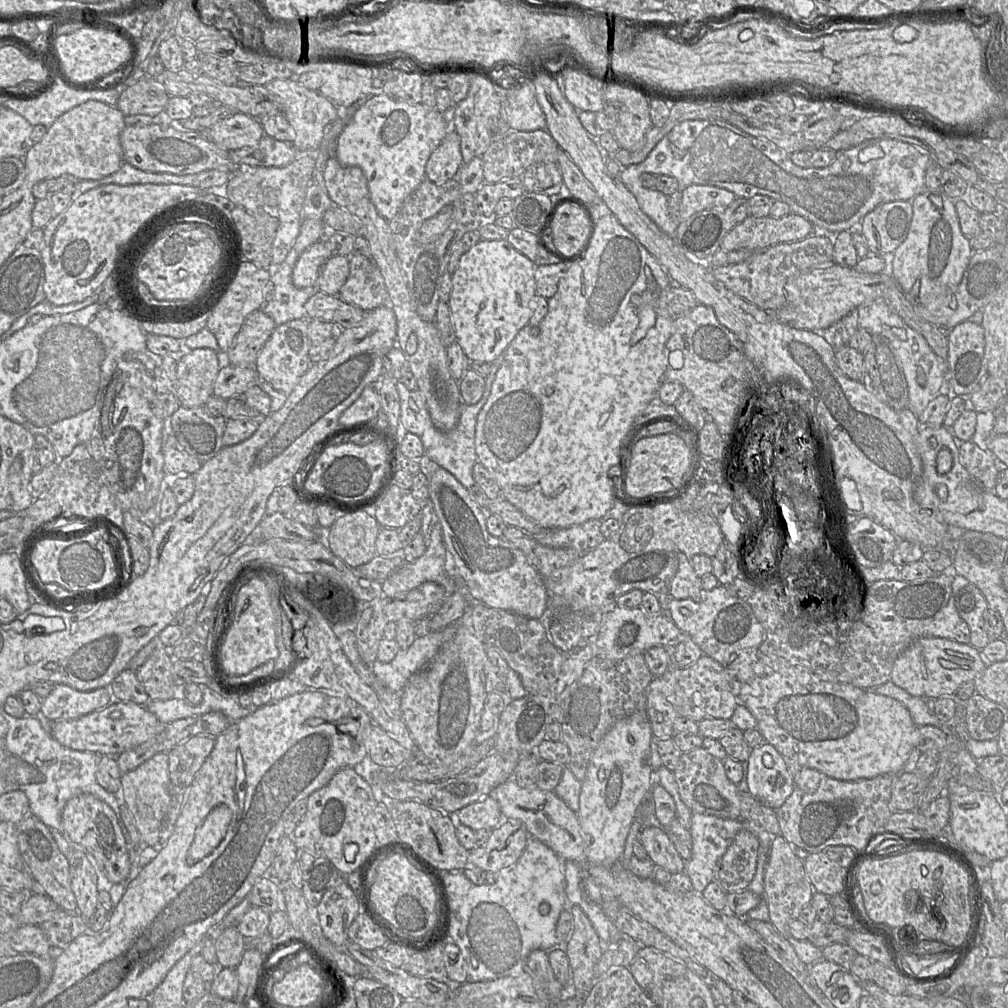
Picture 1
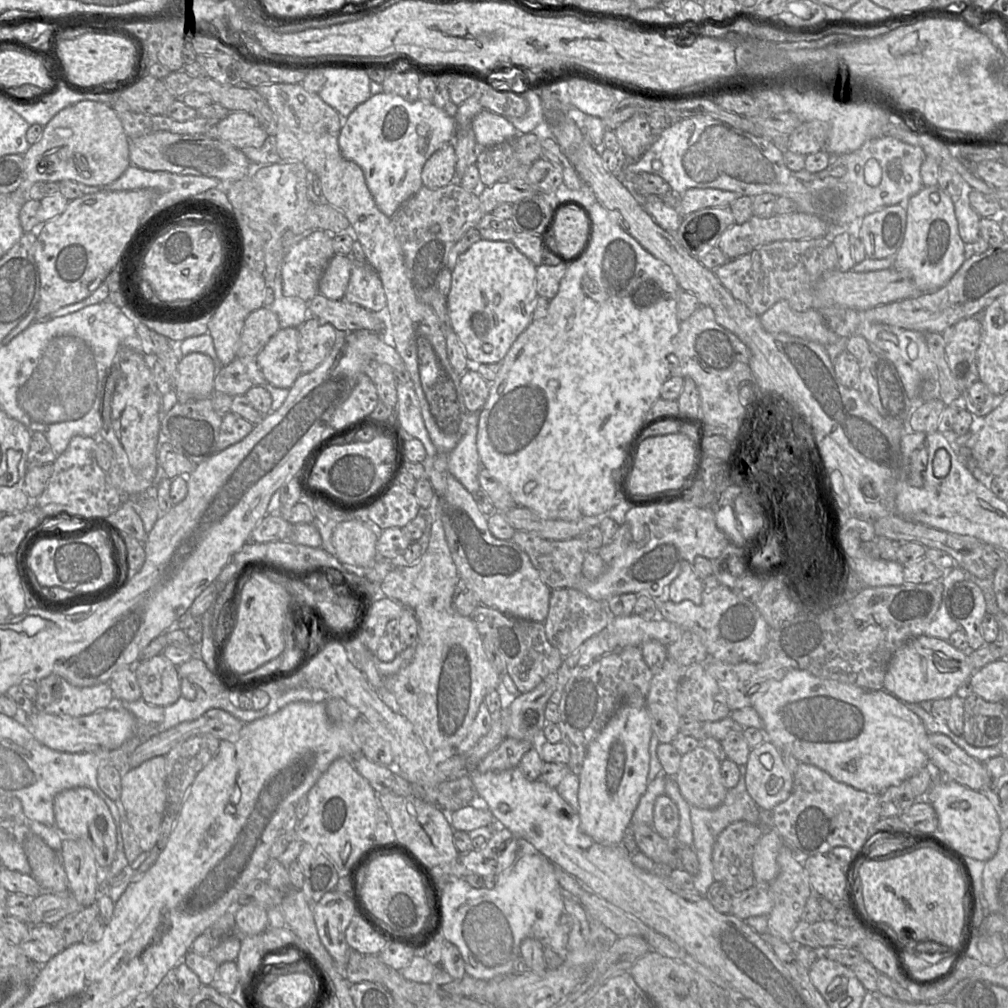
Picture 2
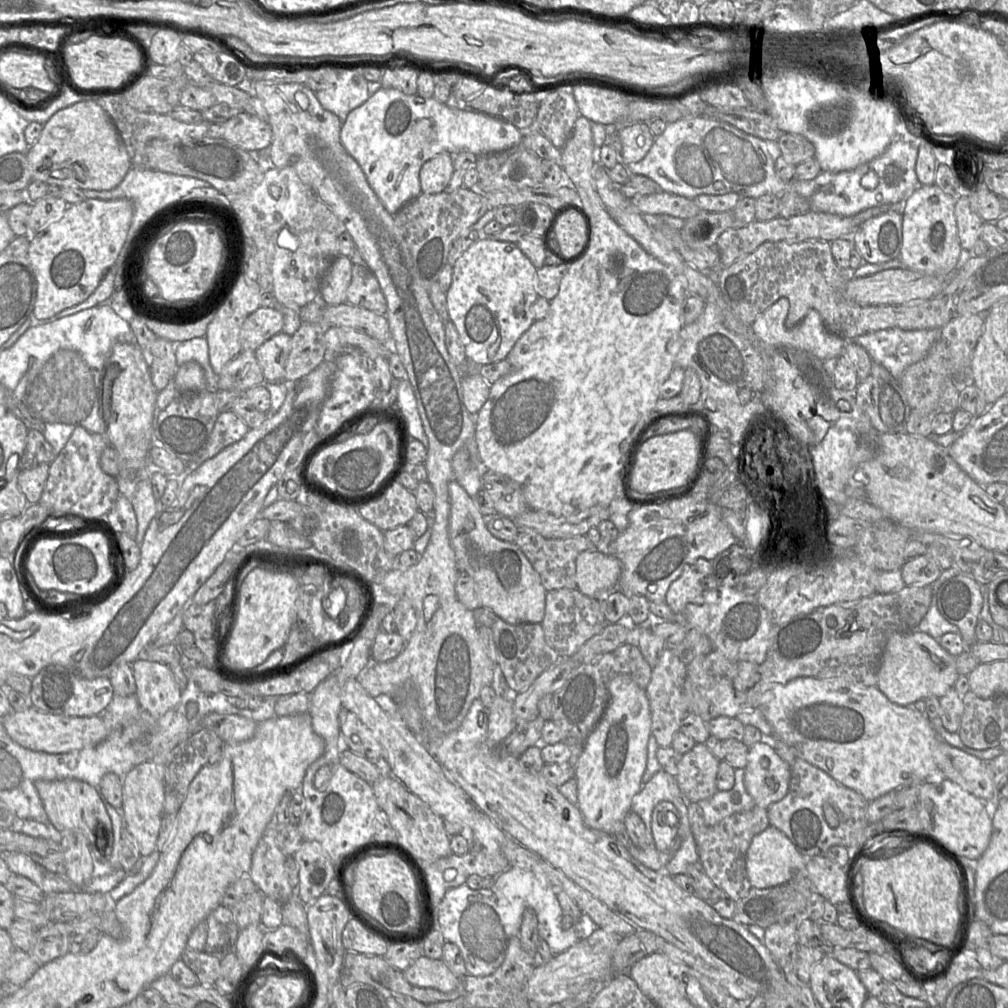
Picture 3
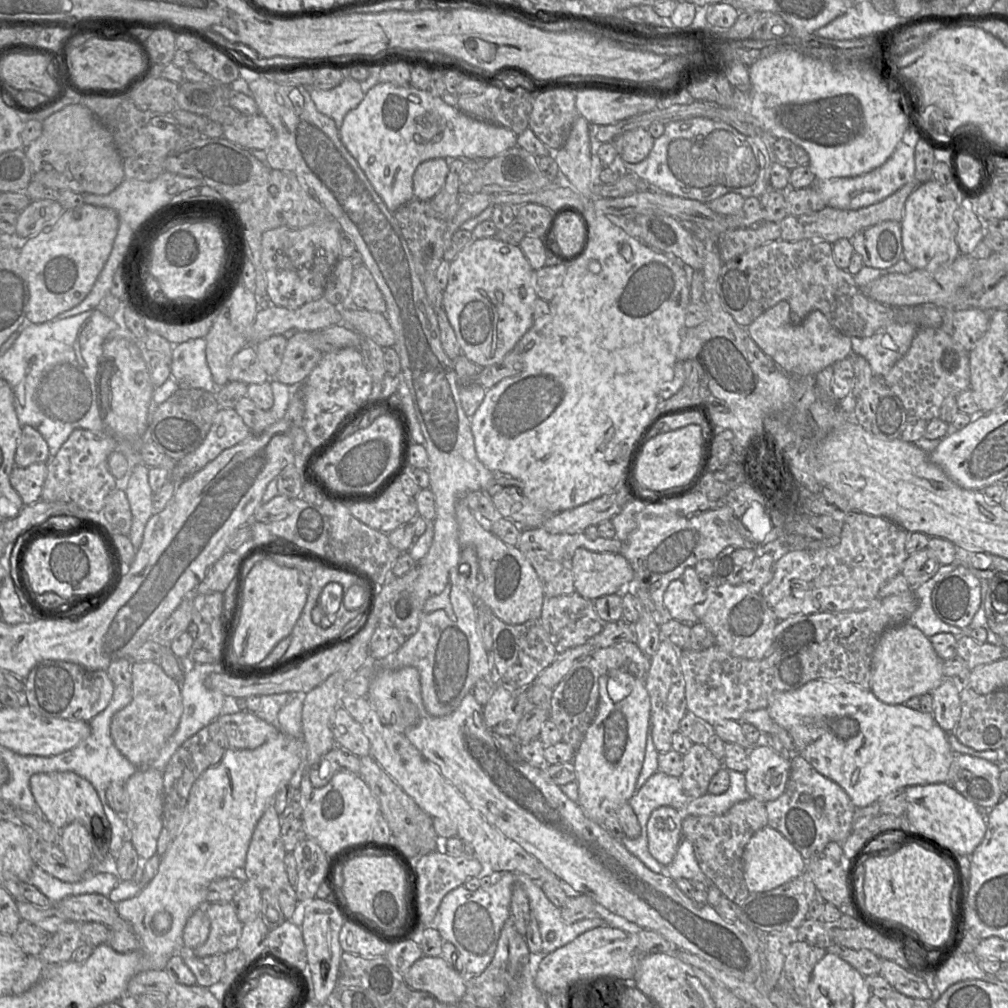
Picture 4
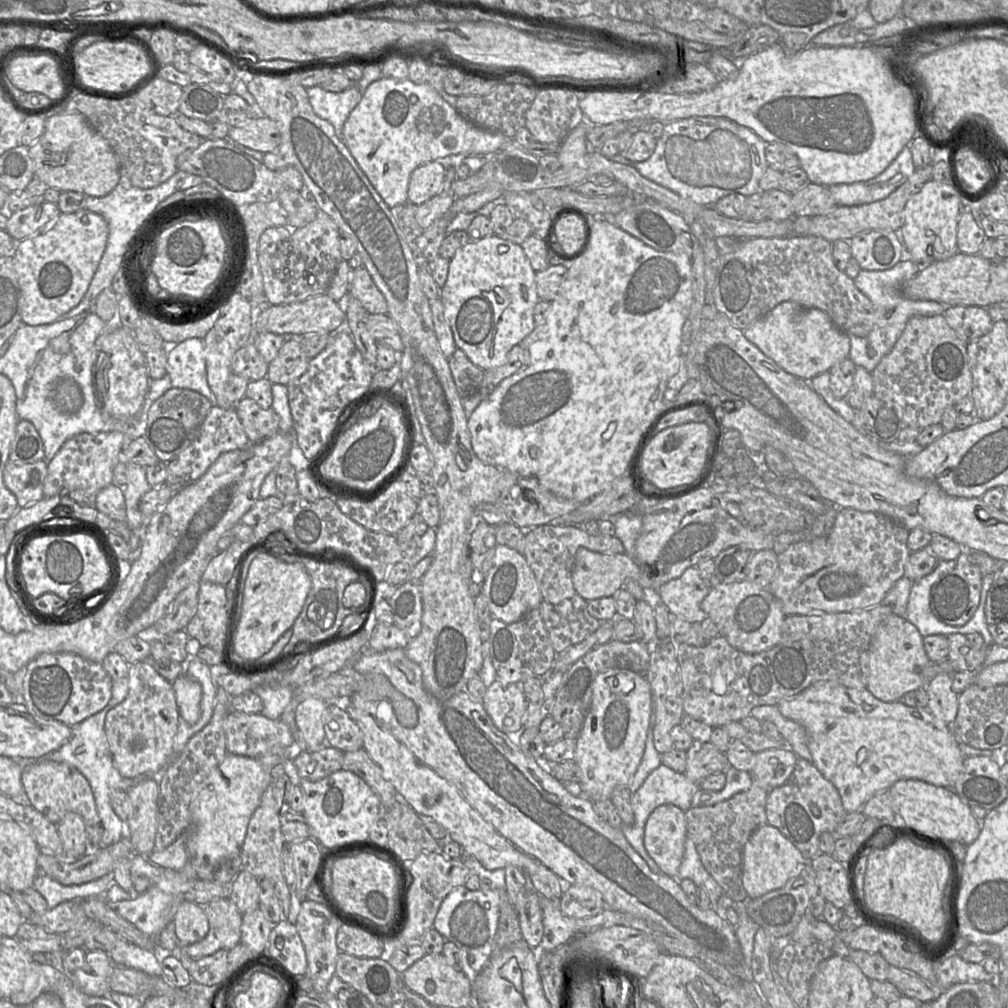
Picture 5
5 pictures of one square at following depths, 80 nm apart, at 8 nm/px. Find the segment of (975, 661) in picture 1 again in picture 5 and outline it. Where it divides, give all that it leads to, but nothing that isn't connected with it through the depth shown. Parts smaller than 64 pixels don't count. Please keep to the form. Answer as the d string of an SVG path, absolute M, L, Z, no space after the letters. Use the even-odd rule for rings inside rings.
M891 614L878 625L869 644L867 690L882 702L897 702L906 693L915 692L926 686L921 671L928 663L923 637L918 629L904 617Z

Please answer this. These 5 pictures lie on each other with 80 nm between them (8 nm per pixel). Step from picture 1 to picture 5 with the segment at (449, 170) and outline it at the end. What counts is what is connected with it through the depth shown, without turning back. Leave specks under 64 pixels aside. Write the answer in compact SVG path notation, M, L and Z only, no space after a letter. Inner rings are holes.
M441 161L424 163L413 170L408 185L408 203L421 205L441 191L446 166Z

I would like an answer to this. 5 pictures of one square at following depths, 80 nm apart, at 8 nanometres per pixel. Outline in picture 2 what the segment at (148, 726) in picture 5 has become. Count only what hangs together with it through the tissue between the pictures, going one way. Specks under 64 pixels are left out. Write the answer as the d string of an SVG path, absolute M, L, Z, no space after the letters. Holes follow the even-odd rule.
M162 654L138 661L134 672L146 703L165 707L182 696L177 667Z

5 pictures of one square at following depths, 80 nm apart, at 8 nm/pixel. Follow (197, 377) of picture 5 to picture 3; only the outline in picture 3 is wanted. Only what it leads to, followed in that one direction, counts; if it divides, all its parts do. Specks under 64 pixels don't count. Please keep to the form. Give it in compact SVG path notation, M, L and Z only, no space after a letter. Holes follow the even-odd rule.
M196 337L179 343L176 347L175 355L178 366L189 361L199 363L205 373L206 387L214 391L220 390L216 388L218 376L211 366L208 342L205 337Z

